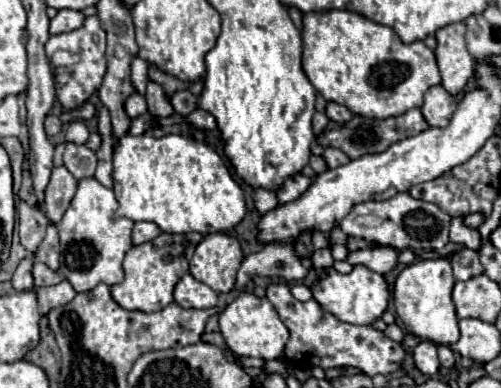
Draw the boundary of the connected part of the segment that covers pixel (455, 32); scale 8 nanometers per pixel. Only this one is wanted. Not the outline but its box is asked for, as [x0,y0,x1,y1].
[436,23,476,95]

